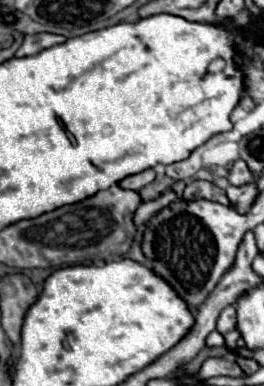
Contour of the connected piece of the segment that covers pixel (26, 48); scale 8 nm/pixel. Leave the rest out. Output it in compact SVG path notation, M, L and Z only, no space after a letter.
M33 34L33 36L25 36L21 48L17 50L17 58L23 58L23 56L33 56L45 48L51 48L55 44L61 44L65 42L65 36L57 36L57 34Z

